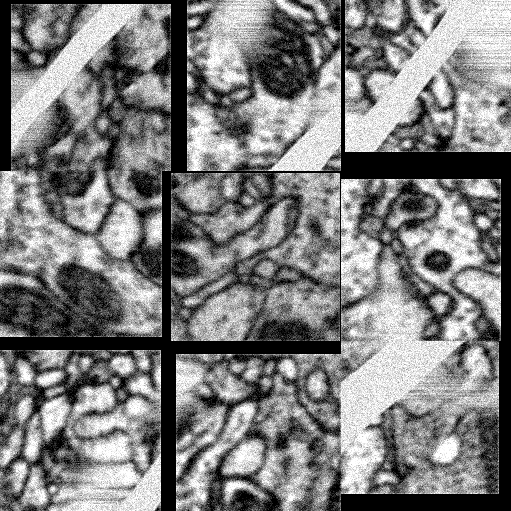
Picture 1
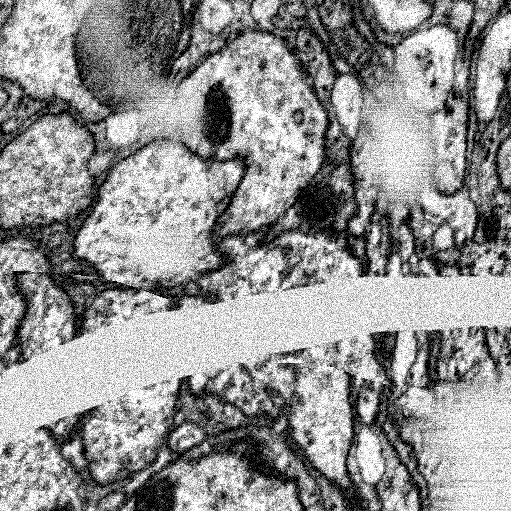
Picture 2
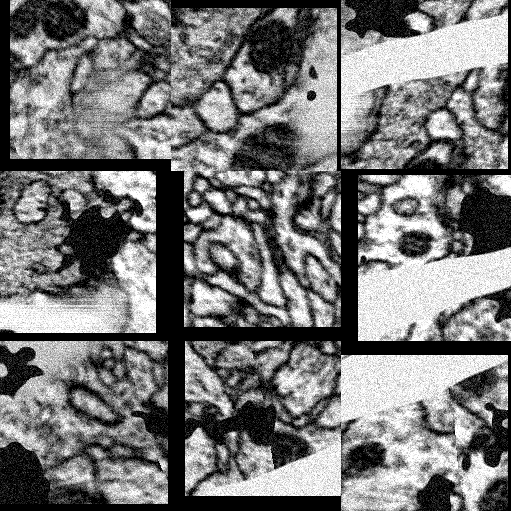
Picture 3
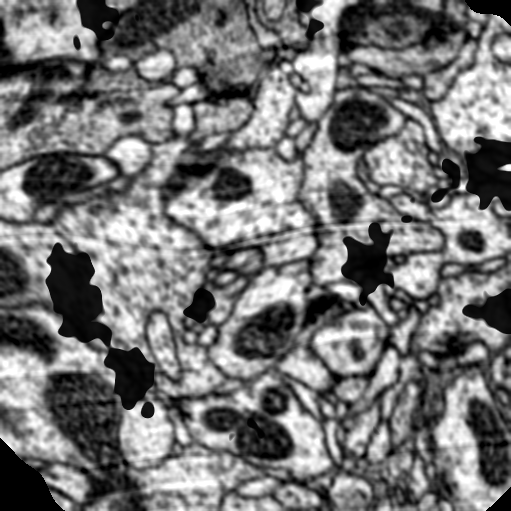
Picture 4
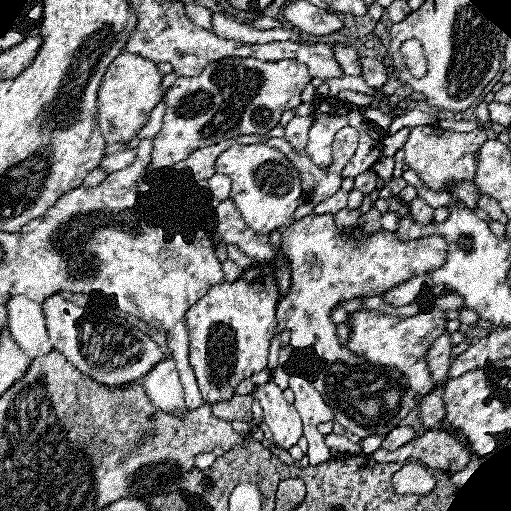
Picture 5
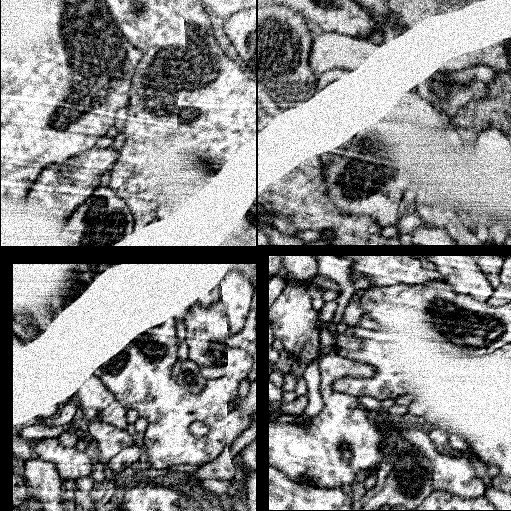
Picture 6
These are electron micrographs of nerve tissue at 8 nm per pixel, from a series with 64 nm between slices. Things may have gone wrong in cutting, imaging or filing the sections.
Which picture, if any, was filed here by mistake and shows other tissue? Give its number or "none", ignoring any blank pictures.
2

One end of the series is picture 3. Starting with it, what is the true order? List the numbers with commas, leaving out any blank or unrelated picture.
3, 4, 1, 5, 6

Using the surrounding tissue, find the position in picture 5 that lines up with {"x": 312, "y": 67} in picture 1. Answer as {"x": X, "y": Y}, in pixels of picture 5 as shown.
{"x": 340, "y": 407}

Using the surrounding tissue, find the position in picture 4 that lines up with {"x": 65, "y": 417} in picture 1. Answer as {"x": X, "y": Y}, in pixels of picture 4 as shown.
{"x": 378, "y": 363}

